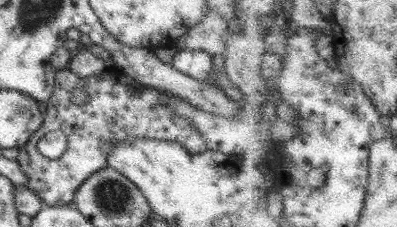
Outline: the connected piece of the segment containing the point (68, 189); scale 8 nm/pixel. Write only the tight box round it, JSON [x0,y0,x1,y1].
[16,68,207,206]

